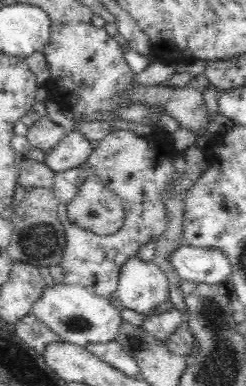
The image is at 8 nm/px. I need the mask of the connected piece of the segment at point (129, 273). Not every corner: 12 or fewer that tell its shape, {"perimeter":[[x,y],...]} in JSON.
{"perimeter":[[131,255],[119,273],[123,309],[147,317],[169,299],[155,261]]}

